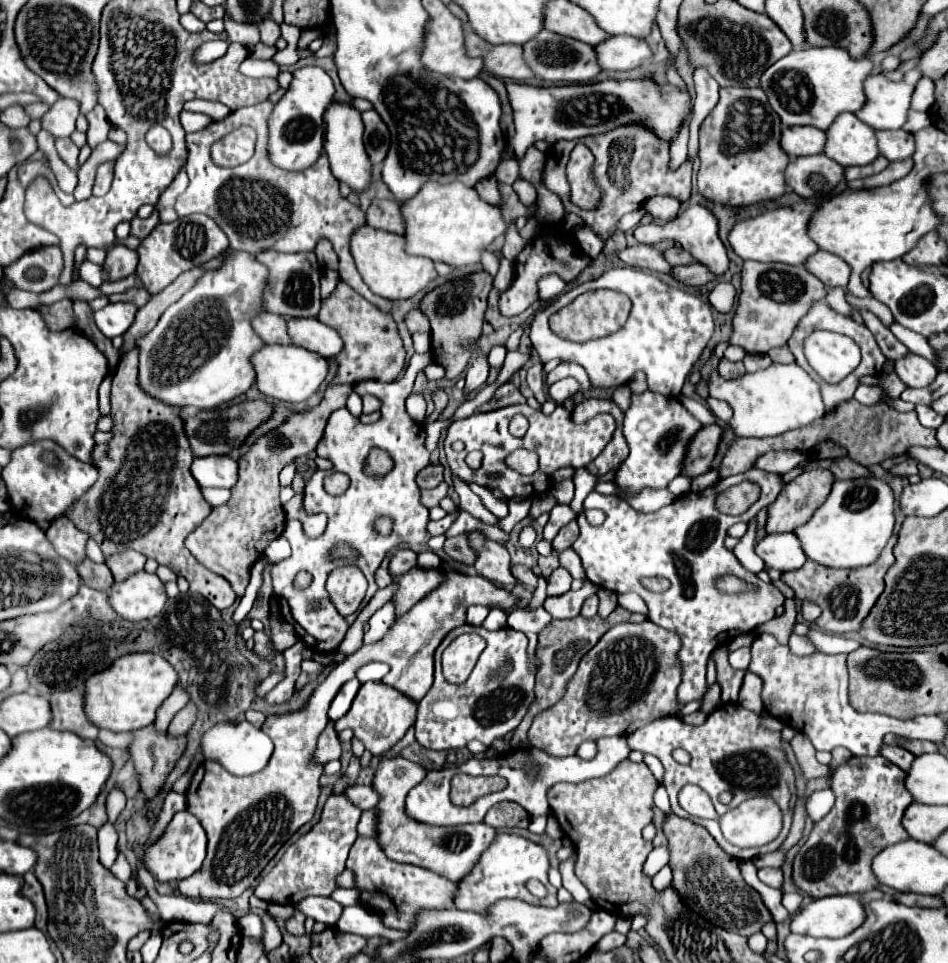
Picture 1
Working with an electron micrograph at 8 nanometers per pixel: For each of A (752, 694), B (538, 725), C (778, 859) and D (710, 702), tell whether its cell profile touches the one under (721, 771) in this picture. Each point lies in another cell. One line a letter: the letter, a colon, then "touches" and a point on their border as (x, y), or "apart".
A: touches (748, 709)
B: touches (651, 721)
C: touches (766, 853)
D: touches (714, 709)

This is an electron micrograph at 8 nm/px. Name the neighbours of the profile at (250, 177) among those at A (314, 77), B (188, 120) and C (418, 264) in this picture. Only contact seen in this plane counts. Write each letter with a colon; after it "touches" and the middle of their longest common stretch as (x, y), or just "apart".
A: touches (267, 150)
B: touches (200, 129)
C: touches (359, 272)

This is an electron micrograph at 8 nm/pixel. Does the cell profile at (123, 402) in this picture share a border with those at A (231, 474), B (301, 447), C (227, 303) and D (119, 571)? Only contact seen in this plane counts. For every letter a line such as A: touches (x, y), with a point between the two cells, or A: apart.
A: touches (192, 475)
B: touches (201, 563)
C: touches (141, 388)
D: touches (128, 549)

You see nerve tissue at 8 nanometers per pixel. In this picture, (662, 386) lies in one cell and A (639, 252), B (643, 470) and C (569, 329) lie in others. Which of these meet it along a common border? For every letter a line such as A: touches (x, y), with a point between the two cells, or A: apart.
A: touches (630, 265)
B: touches (661, 393)
C: touches (598, 337)

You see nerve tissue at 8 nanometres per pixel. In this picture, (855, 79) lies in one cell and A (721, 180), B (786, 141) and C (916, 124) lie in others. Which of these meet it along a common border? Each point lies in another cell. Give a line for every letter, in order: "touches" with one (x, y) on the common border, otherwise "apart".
A: touches (771, 105)
B: touches (804, 125)
C: apart

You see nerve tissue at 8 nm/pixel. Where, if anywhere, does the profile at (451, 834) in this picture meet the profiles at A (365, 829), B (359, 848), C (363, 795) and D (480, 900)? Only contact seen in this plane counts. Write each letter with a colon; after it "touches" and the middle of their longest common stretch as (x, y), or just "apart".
A: touches (375, 822)
B: touches (412, 863)
C: touches (377, 793)
D: touches (479, 856)

